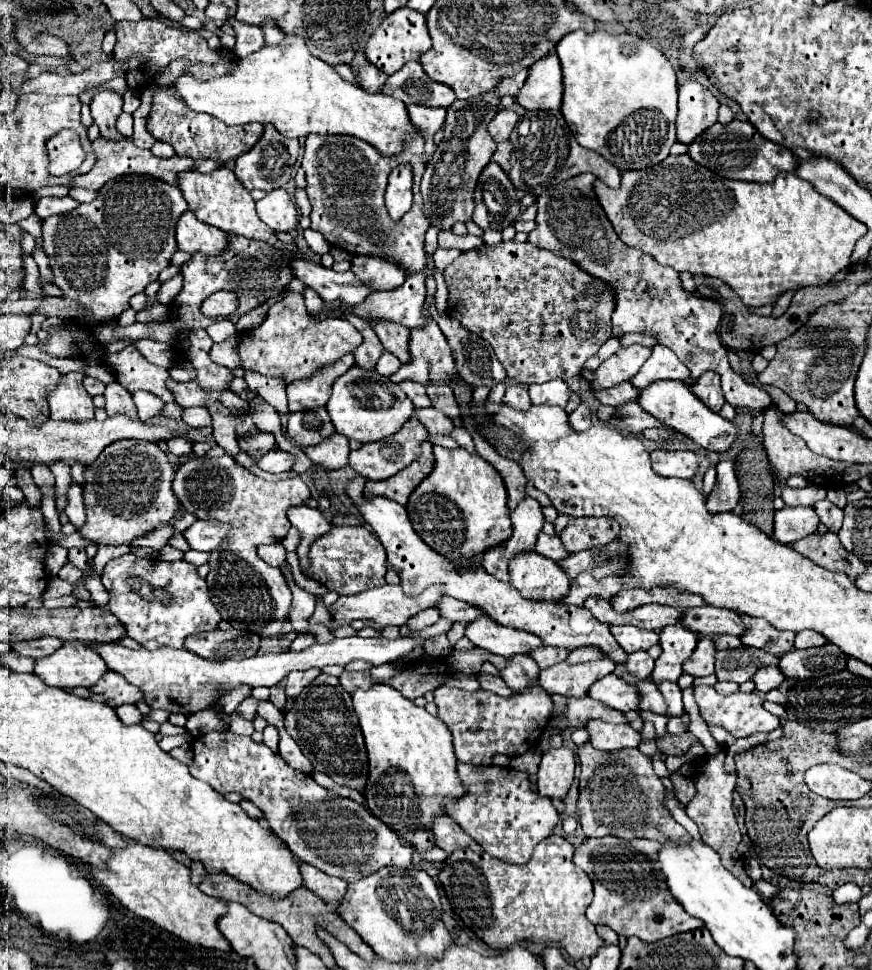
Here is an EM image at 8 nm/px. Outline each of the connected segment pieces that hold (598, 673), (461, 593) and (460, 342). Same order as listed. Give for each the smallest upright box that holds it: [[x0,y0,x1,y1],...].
[[539,658,615,698],[347,476,627,664],[425,266,507,388]]

